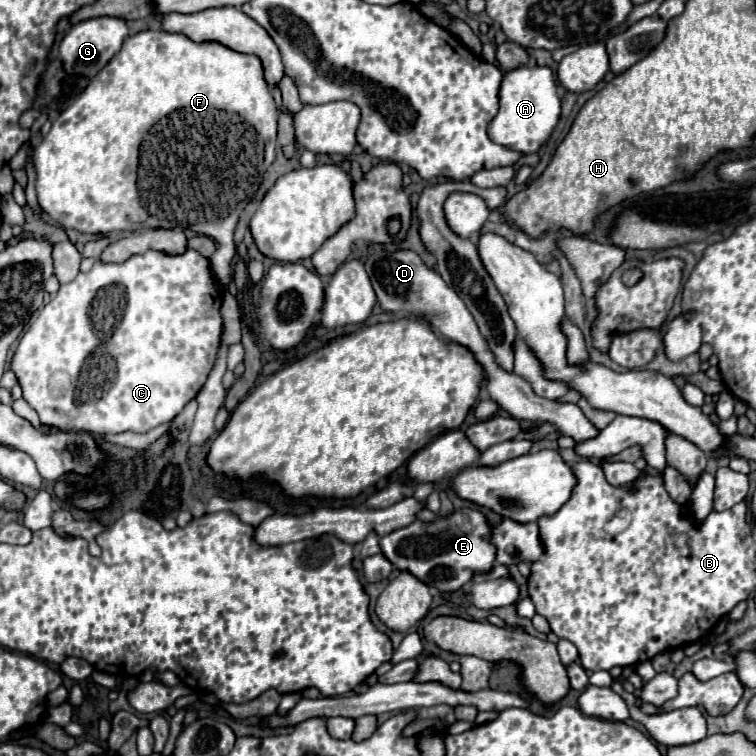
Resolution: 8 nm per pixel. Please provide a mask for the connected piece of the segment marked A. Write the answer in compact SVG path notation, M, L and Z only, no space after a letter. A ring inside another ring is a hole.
M546 65L516 67L508 71L500 83L500 109L488 127L488 135L494 143L510 147L522 153L534 153L552 135L560 119L560 97L554 73Z

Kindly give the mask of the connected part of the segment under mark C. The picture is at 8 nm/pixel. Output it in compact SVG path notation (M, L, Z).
M186 249L180 255L168 255L164 251L146 251L142 255L132 255L128 261L120 265L96 261L88 273L80 273L72 283L62 285L58 293L52 297L52 301L36 313L36 317L30 321L28 331L22 335L18 343L10 369L18 377L18 383L24 391L24 399L36 409L40 421L48 427L54 427L60 431L86 431L94 435L120 433L120 431L144 433L160 423L172 421L184 409L184 405L190 399L194 399L196 393L202 389L210 369L214 367L216 353L220 349L222 325L224 325L220 315L220 305L222 305L222 289L212 273L210 261L194 249Z

